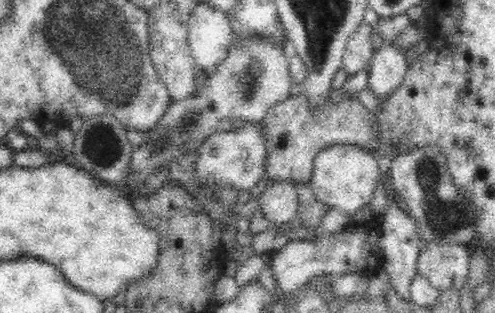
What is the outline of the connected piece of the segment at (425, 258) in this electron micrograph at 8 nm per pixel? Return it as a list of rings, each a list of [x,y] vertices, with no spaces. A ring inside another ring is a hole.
[[[422,242],[418,274],[440,292],[462,290],[470,274],[470,248],[462,244]]]

